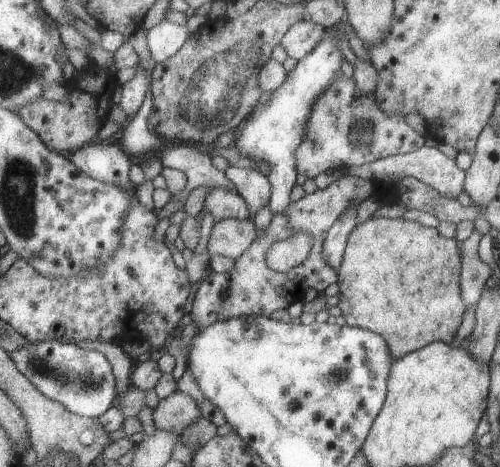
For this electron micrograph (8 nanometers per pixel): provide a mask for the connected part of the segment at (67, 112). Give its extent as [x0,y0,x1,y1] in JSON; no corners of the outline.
[17,63,120,153]

